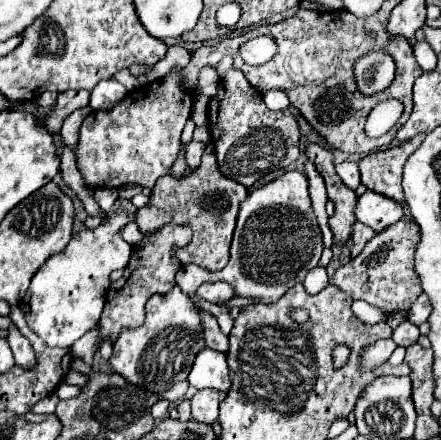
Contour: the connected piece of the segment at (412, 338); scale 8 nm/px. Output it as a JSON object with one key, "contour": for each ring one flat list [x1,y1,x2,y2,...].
{"contour":[[404,320,398,328,392,330,392,336,390,336,390,338,392,338,398,346,410,346,410,344,414,344,414,342,418,340,418,336,420,336,418,326,412,324,412,322,408,322,408,320]]}

